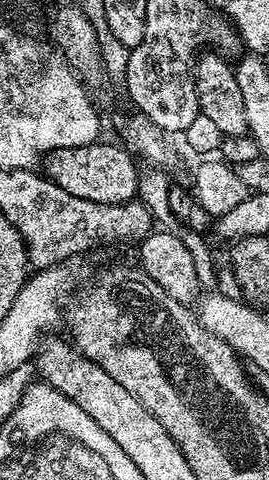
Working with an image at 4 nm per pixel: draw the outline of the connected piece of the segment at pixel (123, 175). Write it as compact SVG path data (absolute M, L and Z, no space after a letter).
M94 143L75 147L74 149L60 149L48 154L43 162L44 176L63 187L71 195L79 199L91 199L91 203L127 203L138 196L137 188L141 173L135 160L134 154L117 145L101 145Z

